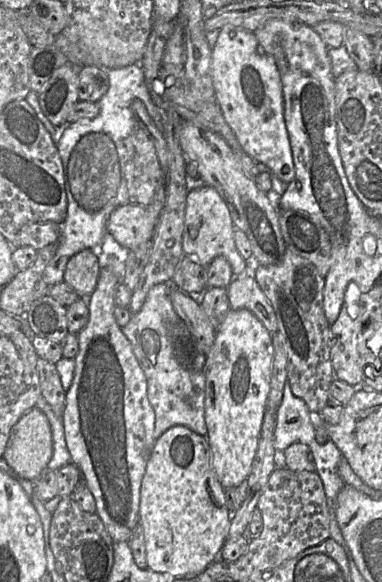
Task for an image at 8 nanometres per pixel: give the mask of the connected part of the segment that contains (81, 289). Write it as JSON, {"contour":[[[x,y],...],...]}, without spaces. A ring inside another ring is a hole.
{"contour":[[[83,249],[67,262],[64,282],[81,298],[88,298],[96,287],[99,270],[97,250]]]}

